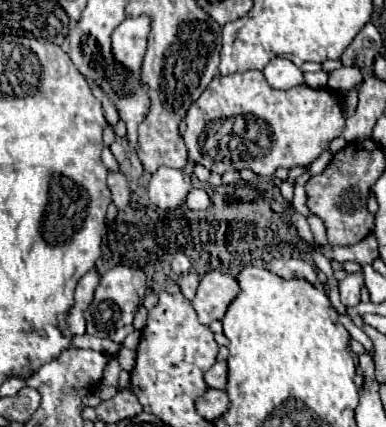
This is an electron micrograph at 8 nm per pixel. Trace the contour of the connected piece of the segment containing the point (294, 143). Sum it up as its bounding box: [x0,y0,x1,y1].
[184,71,344,177]

